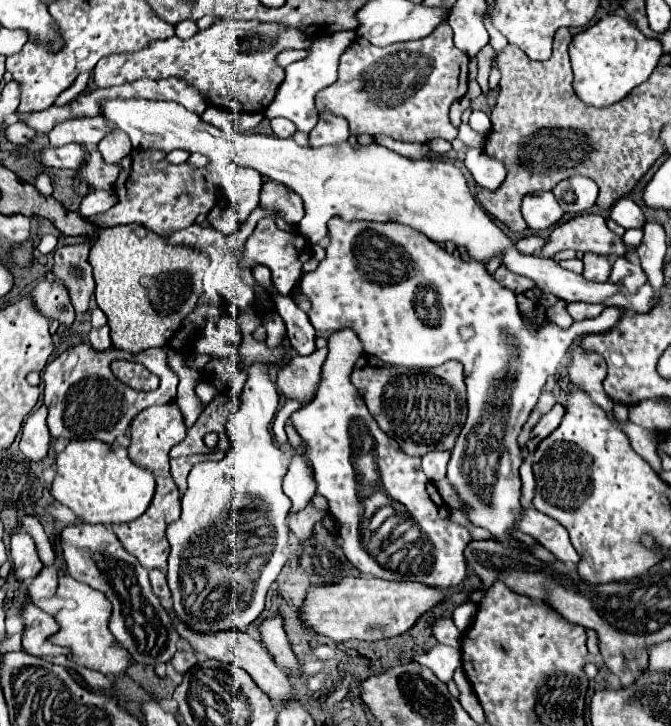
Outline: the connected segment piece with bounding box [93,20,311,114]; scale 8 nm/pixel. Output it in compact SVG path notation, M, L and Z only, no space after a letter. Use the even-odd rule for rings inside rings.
M221 20L207 30L199 30L189 40L177 36L151 42L147 48L135 54L113 54L97 62L93 70L93 84L97 88L121 86L139 78L161 80L179 76L197 92L203 92L213 106L229 108L235 114L265 110L285 72L275 64L277 52L283 48L309 48L311 40L295 28L261 24L257 20Z

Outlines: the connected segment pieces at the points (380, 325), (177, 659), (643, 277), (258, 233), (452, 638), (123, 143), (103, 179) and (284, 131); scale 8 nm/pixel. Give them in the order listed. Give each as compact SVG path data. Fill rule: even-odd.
M333 216L327 226L327 256L313 272L307 272L299 284L301 292L311 300L309 320L313 328L335 332L349 326L357 332L365 352L381 358L387 364L439 366L441 362L457 360L465 366L469 416L455 442L455 448L451 450L447 480L463 504L463 512L471 524L489 530L493 540L499 544L529 552L511 536L511 530L515 530L517 520L523 516L519 478L519 466L523 464L523 458L517 436L535 408L547 378L557 372L561 360L565 358L567 348L585 334L607 332L607 328L615 328L615 324L619 324L619 316L625 312L619 312L619 308L607 308L599 318L573 322L573 326L567 330L561 330L553 322L535 326L519 312L515 294L499 286L499 282L485 272L481 262L455 258L443 246L431 242L413 228L395 222L345 222L339 220L339 216ZM421 288L427 288L427 296L423 302L417 302L417 292Z
M177 652L173 658L171 658L171 664L173 668L179 672L179 674L185 674L191 666L195 666L197 658L193 652Z
M621 256L613 264L609 280L613 284L623 284L629 292L637 292L637 288L641 288L647 282L647 274L643 272L641 264L633 264Z
M263 218L263 220L257 222L253 234L247 238L243 258L245 258L247 266L251 266L253 260L259 262L259 264L265 264L271 270L271 278L273 278L273 284L279 290L279 294L287 296L299 284L301 266L309 258L309 254L311 254L311 244L301 234L285 232L285 230L277 228L273 218Z
M441 618L435 622L433 626L433 636L441 642L441 644L449 644L453 648L459 650L459 636L461 632L457 630L457 626L453 624L451 618Z
M115 130L99 142L99 152L103 154L106 163L118 163L133 149L131 140L125 132Z
M91 148L85 166L79 170L81 180L89 182L93 188L103 190L111 190L117 176L119 176L119 164L103 164L103 158L99 156L97 148Z
M276 117L270 120L273 133L279 138L289 138L297 130L296 126L286 118Z

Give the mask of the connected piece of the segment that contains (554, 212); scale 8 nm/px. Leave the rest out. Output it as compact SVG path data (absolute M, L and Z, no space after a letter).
M535 192L531 196L523 196L521 212L531 230L545 230L557 224L565 214L551 192Z

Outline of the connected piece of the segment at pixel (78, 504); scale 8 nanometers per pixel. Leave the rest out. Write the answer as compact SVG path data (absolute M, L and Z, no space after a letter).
M73 440L55 460L55 480L51 494L61 504L69 506L79 520L87 524L123 524L139 518L155 492L155 478L149 470L135 466L127 458L123 446L105 444L101 440Z

